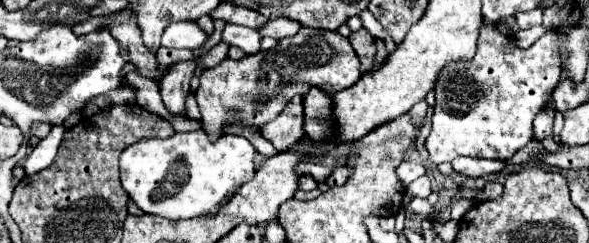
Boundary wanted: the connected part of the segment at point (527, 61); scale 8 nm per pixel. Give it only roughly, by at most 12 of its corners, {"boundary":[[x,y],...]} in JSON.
{"boundary":[[483,25],[447,63],[425,141],[439,165],[511,159],[561,79],[557,31],[529,49]]}

